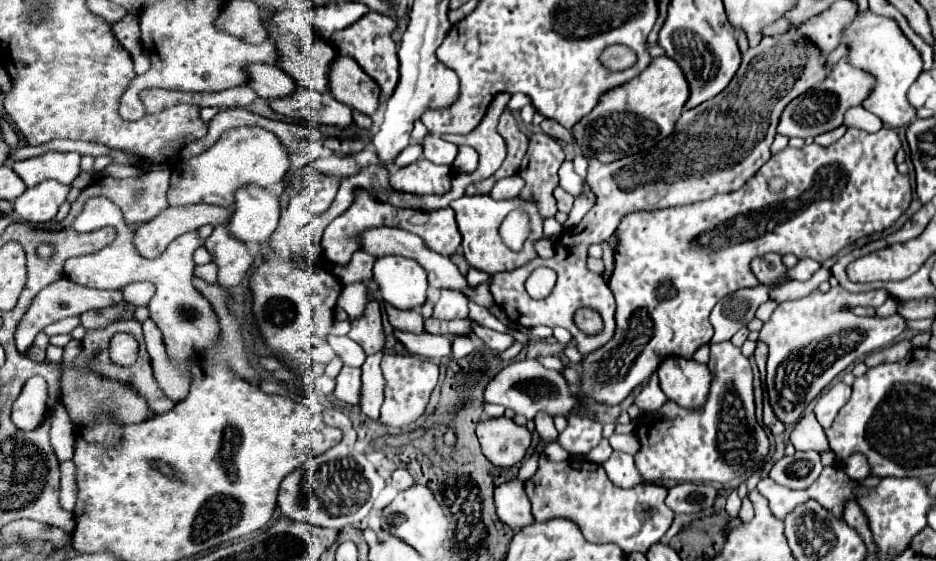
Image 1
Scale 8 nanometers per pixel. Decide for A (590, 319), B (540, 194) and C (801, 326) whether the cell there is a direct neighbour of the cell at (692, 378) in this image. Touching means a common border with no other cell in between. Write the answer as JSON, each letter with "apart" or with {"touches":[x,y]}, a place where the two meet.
{"A":"apart","B":"apart","C":"apart"}

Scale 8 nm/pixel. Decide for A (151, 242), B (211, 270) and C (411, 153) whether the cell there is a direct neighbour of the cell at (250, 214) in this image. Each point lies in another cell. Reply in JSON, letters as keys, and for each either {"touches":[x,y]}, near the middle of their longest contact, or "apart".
{"A":{"touches":[230,216]},"B":"apart","C":"apart"}

